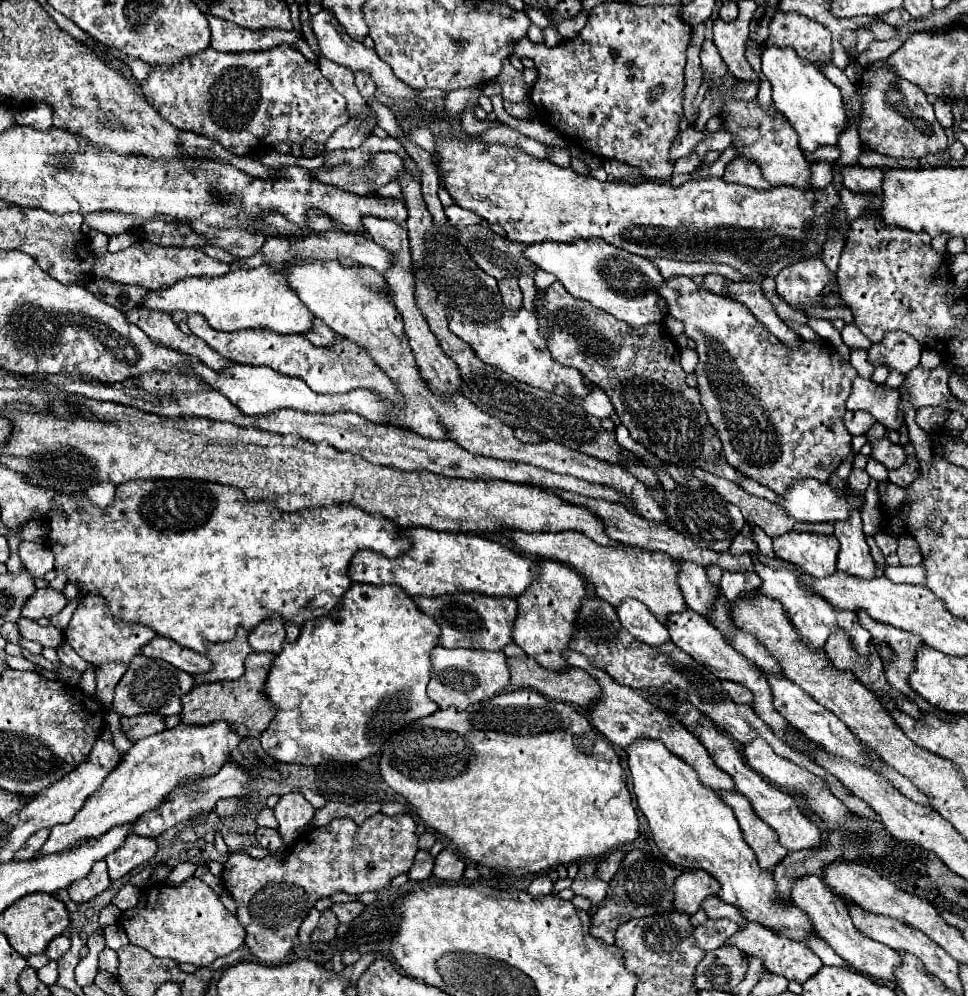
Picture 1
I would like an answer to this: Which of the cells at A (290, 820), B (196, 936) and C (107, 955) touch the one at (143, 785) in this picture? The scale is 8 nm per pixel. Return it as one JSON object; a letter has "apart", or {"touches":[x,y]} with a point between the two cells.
{"A":"apart","B":"apart","C":"apart"}

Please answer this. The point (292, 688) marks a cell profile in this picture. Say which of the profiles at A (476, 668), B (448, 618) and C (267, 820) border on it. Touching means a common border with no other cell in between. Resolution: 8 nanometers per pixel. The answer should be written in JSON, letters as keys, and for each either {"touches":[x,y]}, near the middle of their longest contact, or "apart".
{"A":{"touches":[429,679]},"B":{"touches":[431,618]},"C":"apart"}

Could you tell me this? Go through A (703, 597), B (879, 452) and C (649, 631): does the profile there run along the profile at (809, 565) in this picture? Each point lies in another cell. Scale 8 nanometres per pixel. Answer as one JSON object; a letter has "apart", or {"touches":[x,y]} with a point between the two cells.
{"A":"apart","B":"apart","C":"apart"}

